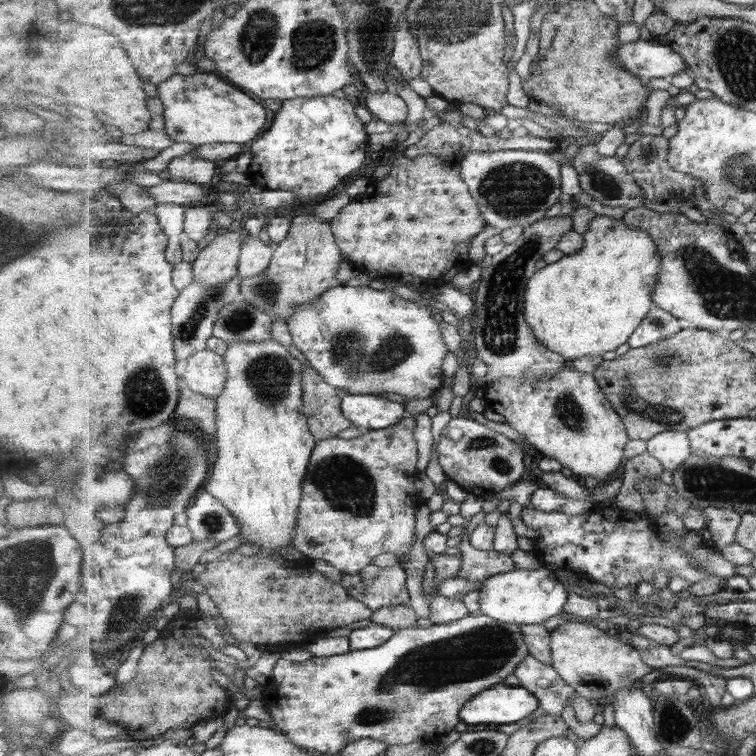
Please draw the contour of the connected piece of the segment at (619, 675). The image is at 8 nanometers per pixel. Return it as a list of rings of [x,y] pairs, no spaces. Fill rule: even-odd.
[[[571,621],[559,625],[551,634],[553,668],[578,694],[590,700],[614,696],[621,688],[639,683],[643,676],[655,670],[644,661],[639,649],[591,623]]]

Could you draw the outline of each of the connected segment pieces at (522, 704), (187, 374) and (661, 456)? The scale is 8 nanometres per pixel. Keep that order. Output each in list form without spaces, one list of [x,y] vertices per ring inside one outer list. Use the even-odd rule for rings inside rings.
[[[501,683],[465,704],[460,718],[467,726],[507,725],[521,722],[540,709],[540,700],[532,692]]]
[[[211,350],[191,355],[181,366],[180,374],[193,392],[215,399],[224,392],[229,376],[224,355]]]
[[[678,430],[661,432],[648,440],[647,452],[660,460],[665,469],[673,472],[691,457],[692,446],[689,434]]]

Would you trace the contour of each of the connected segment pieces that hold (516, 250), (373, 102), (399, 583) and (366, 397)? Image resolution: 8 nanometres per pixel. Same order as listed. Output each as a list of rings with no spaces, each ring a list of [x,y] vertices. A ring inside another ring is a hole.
[[[570,215],[541,219],[527,226],[523,237],[493,258],[492,264],[482,270],[481,282],[473,296],[475,301],[475,354],[489,365],[484,382],[503,377],[531,379],[553,375],[569,362],[563,355],[552,352],[542,344],[525,317],[525,292],[529,280],[538,272],[535,262],[544,259],[547,252],[557,249],[558,243],[573,229]]]
[[[395,92],[369,94],[365,103],[374,119],[391,124],[407,120],[407,104]]]
[[[369,564],[356,574],[341,572],[340,584],[374,611],[389,604],[409,605],[411,602],[407,592],[407,572],[401,564],[382,568]]]
[[[349,394],[342,398],[341,409],[360,430],[385,429],[407,416],[405,405],[371,394]]]

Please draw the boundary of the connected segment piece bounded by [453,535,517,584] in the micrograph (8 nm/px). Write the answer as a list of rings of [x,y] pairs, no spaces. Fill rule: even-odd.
[[[462,536],[460,547],[464,550],[460,569],[453,578],[461,577],[483,584],[491,576],[517,569],[510,554],[493,550],[479,550],[470,546],[468,536]]]

